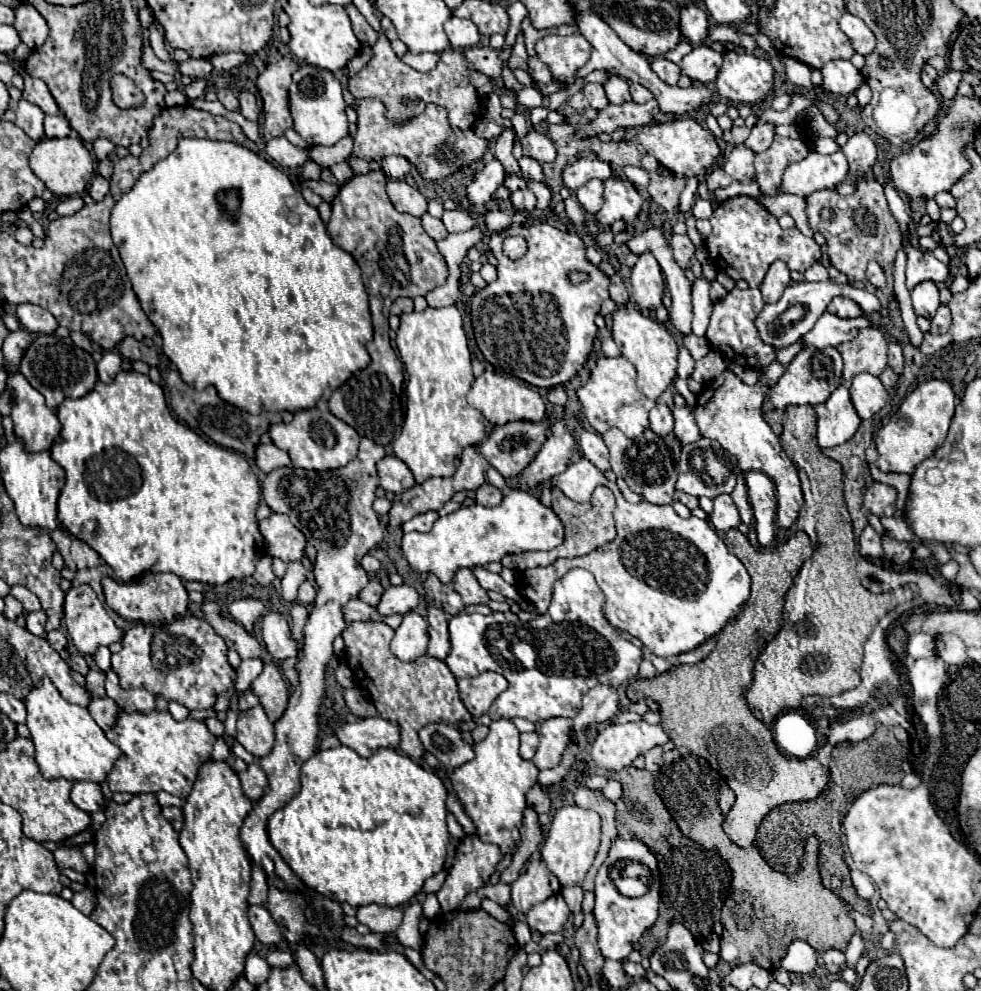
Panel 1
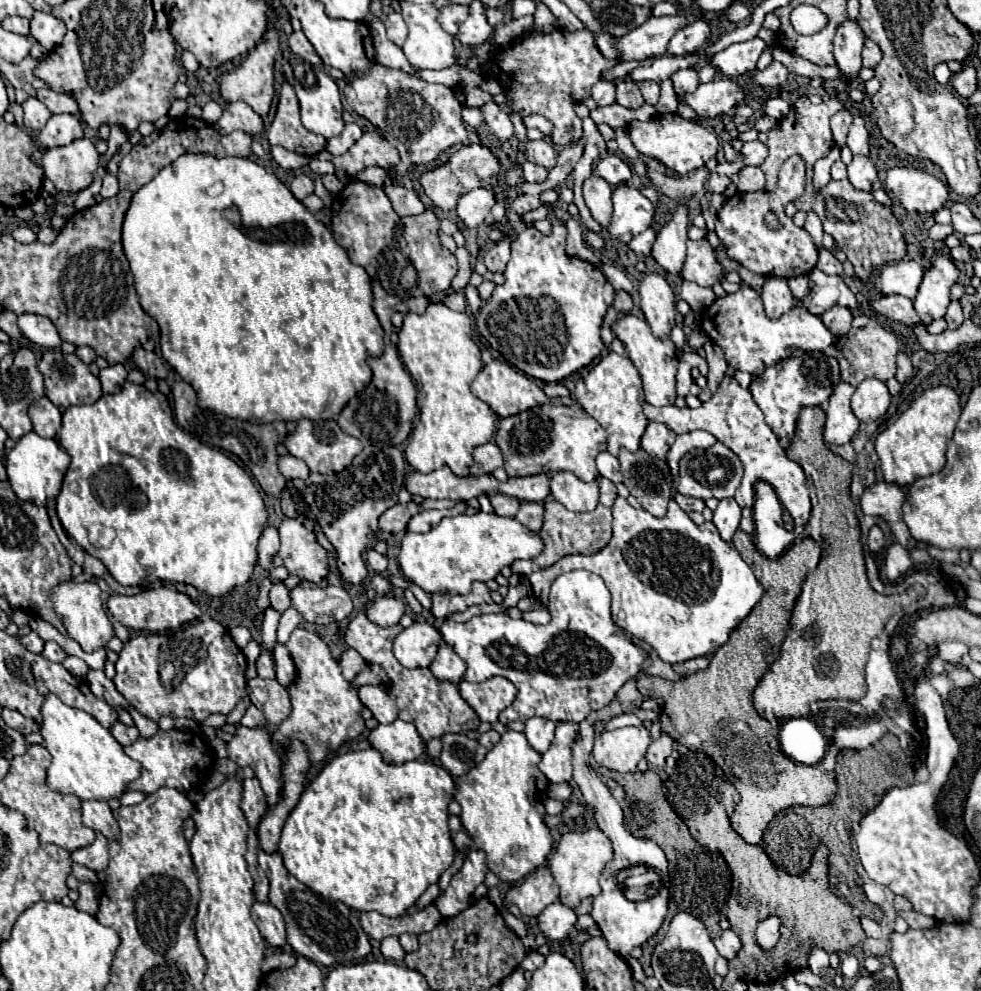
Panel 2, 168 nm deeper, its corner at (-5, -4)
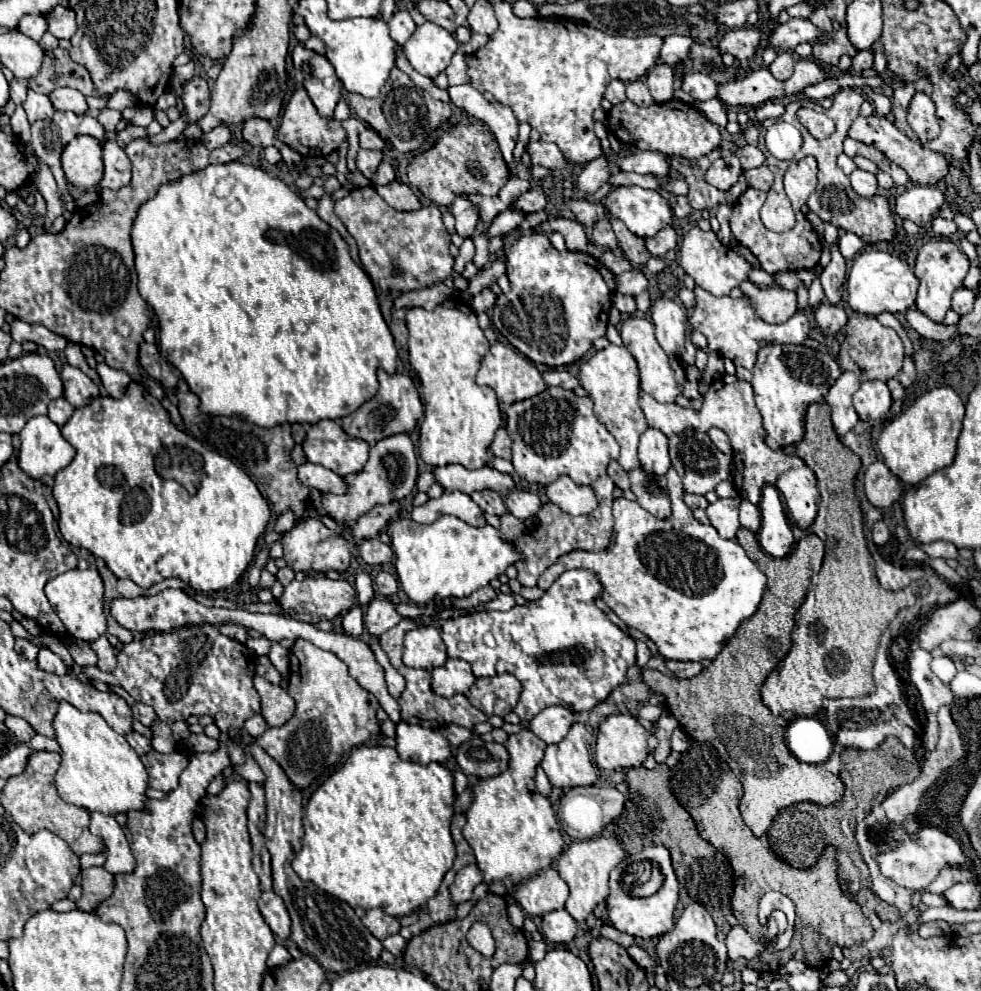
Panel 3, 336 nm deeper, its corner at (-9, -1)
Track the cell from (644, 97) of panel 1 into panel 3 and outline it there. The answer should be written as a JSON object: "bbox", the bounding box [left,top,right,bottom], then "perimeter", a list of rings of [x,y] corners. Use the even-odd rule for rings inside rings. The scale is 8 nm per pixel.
{"bbox":[647,63,673,103],"perimeter":[[[657,63],[649,73],[647,73],[647,85],[651,89],[651,95],[657,103],[665,103],[673,99],[673,67],[665,63]]]}

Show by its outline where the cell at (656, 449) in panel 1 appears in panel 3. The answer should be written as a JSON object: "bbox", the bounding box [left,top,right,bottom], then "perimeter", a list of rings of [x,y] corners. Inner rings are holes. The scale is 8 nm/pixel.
{"bbox":[629,467,671,519],"perimeter":[[[641,467],[629,473],[631,491],[637,495],[637,503],[647,509],[651,515],[659,519],[667,519],[671,515],[667,479],[659,475],[649,475]]]}

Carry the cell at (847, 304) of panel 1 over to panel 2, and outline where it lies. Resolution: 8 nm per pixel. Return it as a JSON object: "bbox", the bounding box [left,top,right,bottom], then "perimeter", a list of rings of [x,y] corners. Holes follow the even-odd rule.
{"bbox":[821,306,853,336],"perimeter":[[[833,306],[831,310],[827,310],[821,320],[825,322],[825,326],[829,326],[829,330],[833,330],[835,336],[845,336],[851,328],[851,320],[853,320],[853,314],[849,308],[843,308],[843,306]]]}

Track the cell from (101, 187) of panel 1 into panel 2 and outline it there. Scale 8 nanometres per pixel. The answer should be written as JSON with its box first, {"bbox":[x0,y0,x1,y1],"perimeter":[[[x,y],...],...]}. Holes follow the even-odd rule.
{"bbox":[101,174,119,198],"perimeter":[[[105,174],[105,178],[103,178],[103,188],[101,188],[101,196],[103,196],[103,198],[113,198],[117,192],[119,192],[117,178],[111,176],[111,174]]]}

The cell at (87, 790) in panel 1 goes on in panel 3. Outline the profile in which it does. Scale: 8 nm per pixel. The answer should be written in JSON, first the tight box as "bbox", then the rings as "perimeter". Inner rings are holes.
{"bbox":[89,813,135,875],"perimeter":[[[91,813],[89,829],[93,835],[99,835],[105,843],[107,861],[103,867],[109,873],[113,873],[113,875],[131,873],[135,869],[135,857],[129,851],[129,843],[125,839],[125,833],[113,817],[101,815],[101,813]]]}

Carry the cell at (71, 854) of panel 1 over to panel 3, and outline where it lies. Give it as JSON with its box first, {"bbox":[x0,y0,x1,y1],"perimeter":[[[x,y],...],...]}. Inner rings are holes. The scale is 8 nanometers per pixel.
{"bbox":[75,867,115,911],"perimeter":[[[91,867],[81,873],[83,877],[83,895],[75,903],[79,911],[95,911],[101,901],[105,901],[115,889],[115,877],[105,867]]]}

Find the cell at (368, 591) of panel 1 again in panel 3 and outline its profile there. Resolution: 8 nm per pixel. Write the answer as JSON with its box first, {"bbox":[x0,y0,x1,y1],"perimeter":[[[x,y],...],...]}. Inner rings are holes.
{"bbox":[375,571,399,597],"perimeter":[[[379,571],[377,573],[375,587],[377,587],[377,593],[383,595],[383,597],[393,597],[397,593],[397,589],[399,589],[397,579],[391,573],[387,573],[387,571]]]}

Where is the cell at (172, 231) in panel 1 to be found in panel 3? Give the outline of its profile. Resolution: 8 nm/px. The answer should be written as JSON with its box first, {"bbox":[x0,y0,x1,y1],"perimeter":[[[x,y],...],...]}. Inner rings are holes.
{"bbox":[131,161,397,429],"perimeter":[[[233,161],[233,163],[225,163],[225,165],[209,165],[205,171],[197,171],[197,173],[193,173],[193,175],[185,175],[185,177],[181,177],[181,181],[177,181],[177,183],[161,185],[159,191],[157,191],[157,195],[155,195],[153,199],[149,199],[149,201],[139,209],[137,219],[135,219],[135,223],[133,223],[133,233],[131,233],[131,237],[133,237],[135,267],[137,267],[137,273],[139,273],[139,283],[137,283],[139,293],[141,293],[141,297],[153,307],[153,311],[155,311],[155,315],[157,315],[157,319],[159,319],[159,351],[161,351],[161,355],[165,355],[165,359],[183,375],[183,379],[187,381],[189,389],[199,397],[199,401],[201,401],[201,411],[205,411],[207,415],[215,415],[215,417],[217,417],[217,415],[225,415],[225,417],[237,415],[237,417],[241,417],[243,421],[249,421],[249,423],[255,423],[255,425],[267,427],[267,429],[269,429],[269,427],[275,427],[275,425],[283,425],[283,423],[301,423],[301,425],[303,425],[303,423],[311,423],[311,425],[313,425],[313,423],[319,423],[319,421],[323,421],[323,419],[337,421],[337,419],[343,419],[345,415],[353,413],[357,407],[361,407],[361,403],[369,401],[369,399],[377,393],[377,369],[379,369],[379,367],[385,369],[389,375],[395,373],[395,369],[397,369],[397,347],[395,347],[393,335],[391,335],[391,331],[389,331],[389,327],[387,327],[383,315],[381,315],[379,301],[377,301],[377,293],[375,293],[375,289],[373,289],[373,283],[371,283],[369,275],[351,259],[351,255],[349,255],[349,245],[345,243],[345,239],[343,239],[333,227],[329,227],[323,219],[319,219],[319,215],[317,215],[313,209],[309,209],[309,207],[305,205],[305,201],[303,201],[295,191],[291,191],[281,179],[267,175],[263,169],[257,169],[257,167],[251,167],[251,165],[243,165],[243,163],[239,163],[239,161]]]}

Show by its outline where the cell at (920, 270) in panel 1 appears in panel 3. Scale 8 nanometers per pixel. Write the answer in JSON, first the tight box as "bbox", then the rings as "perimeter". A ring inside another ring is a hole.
{"bbox":[845,249,917,317],"perimeter":[[[867,249],[853,259],[845,281],[845,301],[849,309],[853,309],[855,313],[873,317],[877,317],[883,311],[901,313],[915,305],[915,297],[917,297],[917,277],[913,275],[913,269],[905,261],[905,257],[889,251]]]}

